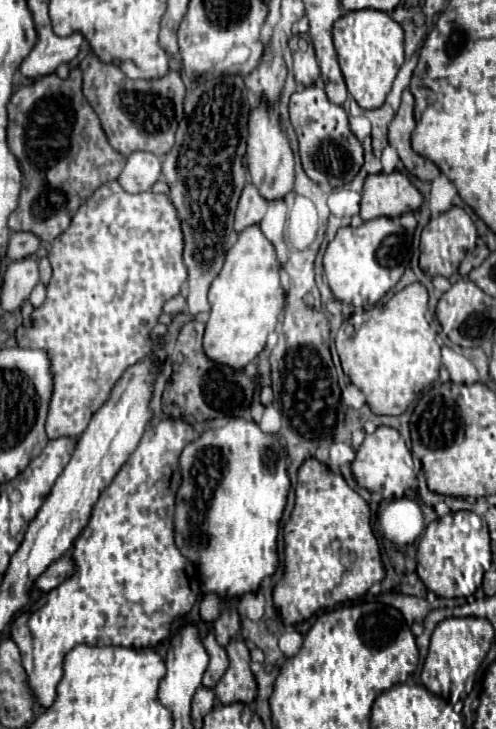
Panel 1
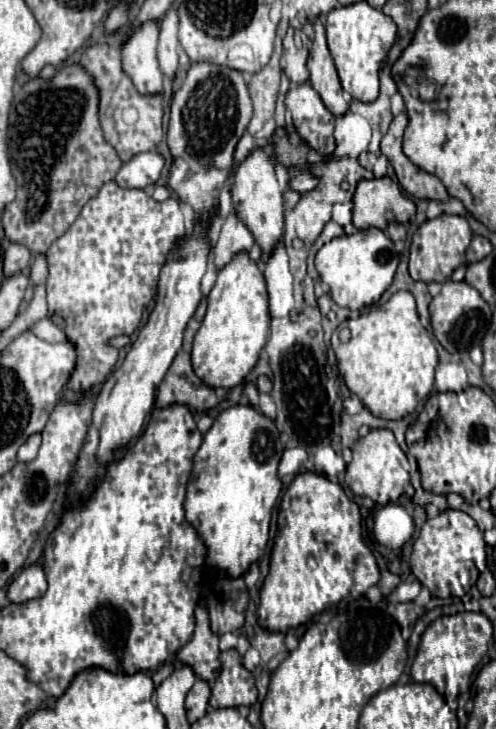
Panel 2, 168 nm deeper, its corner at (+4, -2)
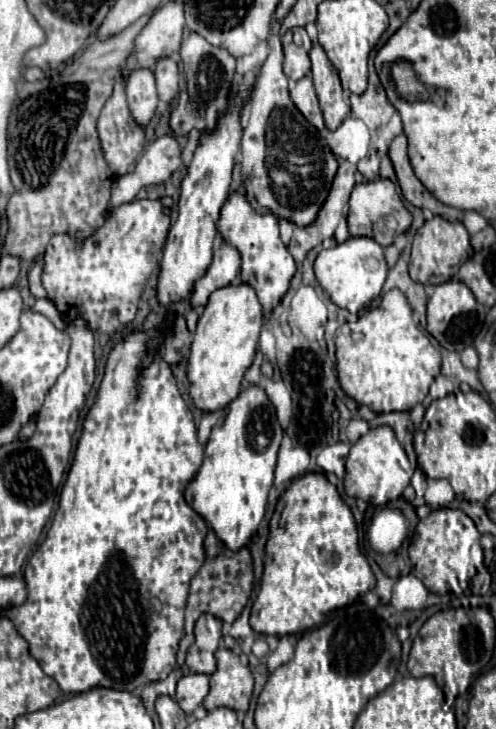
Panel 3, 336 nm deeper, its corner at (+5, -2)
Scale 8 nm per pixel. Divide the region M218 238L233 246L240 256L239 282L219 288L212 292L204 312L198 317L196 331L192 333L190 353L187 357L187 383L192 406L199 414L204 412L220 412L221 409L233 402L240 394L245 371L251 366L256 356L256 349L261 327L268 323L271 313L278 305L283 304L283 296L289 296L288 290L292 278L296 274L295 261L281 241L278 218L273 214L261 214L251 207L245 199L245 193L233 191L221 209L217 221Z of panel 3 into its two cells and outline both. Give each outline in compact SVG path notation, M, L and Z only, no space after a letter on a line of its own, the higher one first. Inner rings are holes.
M233 191L221 209L217 232L218 238L237 250L241 260L239 282L253 288L261 303L263 323L267 324L273 310L283 304L283 296L289 296L288 290L298 269L288 247L281 241L278 218L255 211L245 199L245 193Z
M238 282L212 292L204 312L198 317L187 357L187 383L192 406L199 414L220 412L240 394L245 371L256 356L263 323L261 303L253 288Z

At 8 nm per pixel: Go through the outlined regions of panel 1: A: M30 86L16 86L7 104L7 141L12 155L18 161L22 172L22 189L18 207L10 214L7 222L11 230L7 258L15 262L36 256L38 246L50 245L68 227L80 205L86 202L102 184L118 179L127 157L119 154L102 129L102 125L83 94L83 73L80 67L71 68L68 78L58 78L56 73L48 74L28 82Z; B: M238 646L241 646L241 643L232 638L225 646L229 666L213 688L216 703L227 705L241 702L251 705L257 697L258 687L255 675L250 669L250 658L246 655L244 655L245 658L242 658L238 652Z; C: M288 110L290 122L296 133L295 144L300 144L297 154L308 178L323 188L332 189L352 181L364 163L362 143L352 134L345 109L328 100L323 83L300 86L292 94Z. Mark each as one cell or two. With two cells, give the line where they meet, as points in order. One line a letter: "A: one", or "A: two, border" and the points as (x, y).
A: two, border (12, 232), (30, 231), (42, 244)
B: one
C: one

